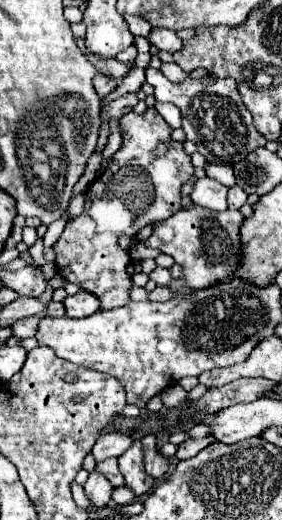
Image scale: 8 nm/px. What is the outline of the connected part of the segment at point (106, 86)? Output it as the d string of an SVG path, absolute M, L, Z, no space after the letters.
M96 74L94 76L94 88L98 92L100 98L104 98L106 94L110 94L114 88L116 88L116 80L112 76L106 76L106 74Z

